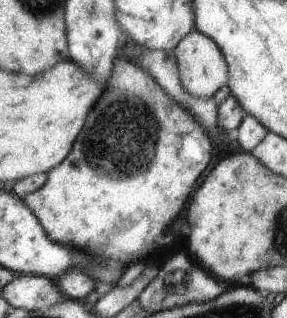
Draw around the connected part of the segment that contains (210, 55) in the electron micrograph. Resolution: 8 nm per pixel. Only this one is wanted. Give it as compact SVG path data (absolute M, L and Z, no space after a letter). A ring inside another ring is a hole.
M195 29L189 31L173 48L179 73L179 82L187 94L195 97L211 97L227 84L227 64L217 44Z

